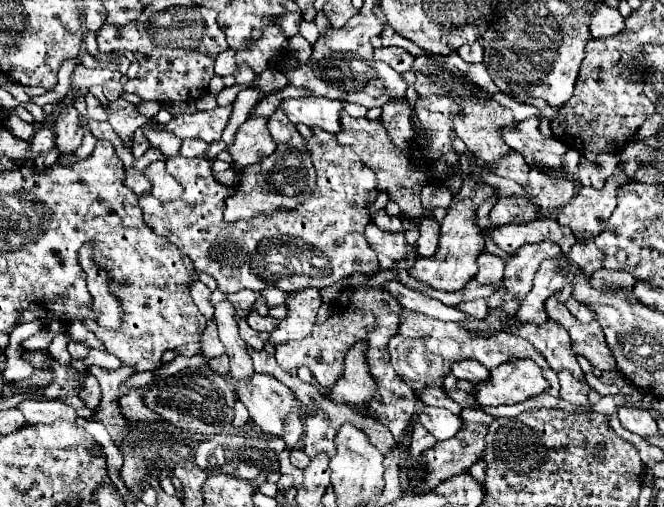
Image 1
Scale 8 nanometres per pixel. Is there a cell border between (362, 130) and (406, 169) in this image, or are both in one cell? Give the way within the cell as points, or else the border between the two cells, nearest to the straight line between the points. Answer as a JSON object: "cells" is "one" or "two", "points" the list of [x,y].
{"cells":"one","points":[[401,169]]}

